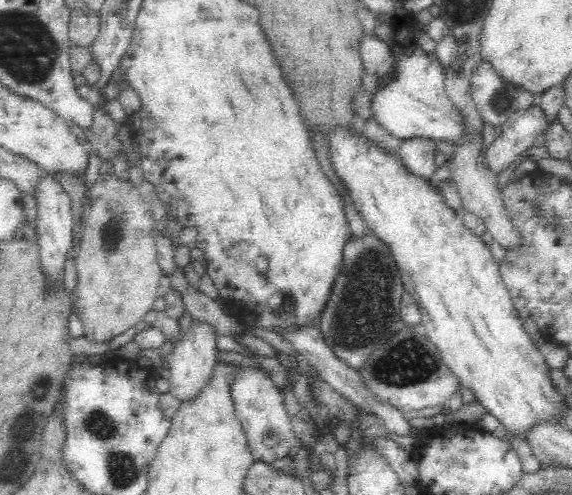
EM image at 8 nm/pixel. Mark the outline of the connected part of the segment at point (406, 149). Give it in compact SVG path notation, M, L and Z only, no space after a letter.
M416 136L409 138L402 138L399 142L399 154L400 158L406 162L408 169L413 173L418 173L423 177L430 177L437 170L435 160L436 160L436 138L432 136Z

